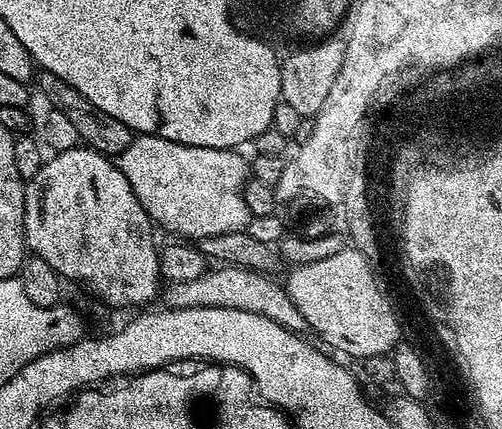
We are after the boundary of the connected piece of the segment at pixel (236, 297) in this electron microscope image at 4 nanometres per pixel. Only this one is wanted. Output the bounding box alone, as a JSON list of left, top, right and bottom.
[161,265,303,331]

